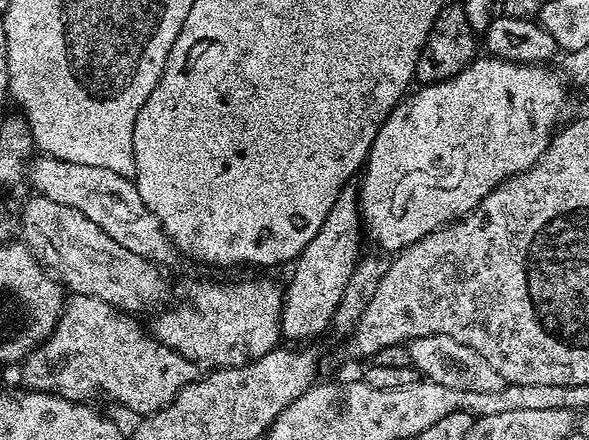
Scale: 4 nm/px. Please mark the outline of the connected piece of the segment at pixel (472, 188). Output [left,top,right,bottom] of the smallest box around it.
[357,57,564,253]

